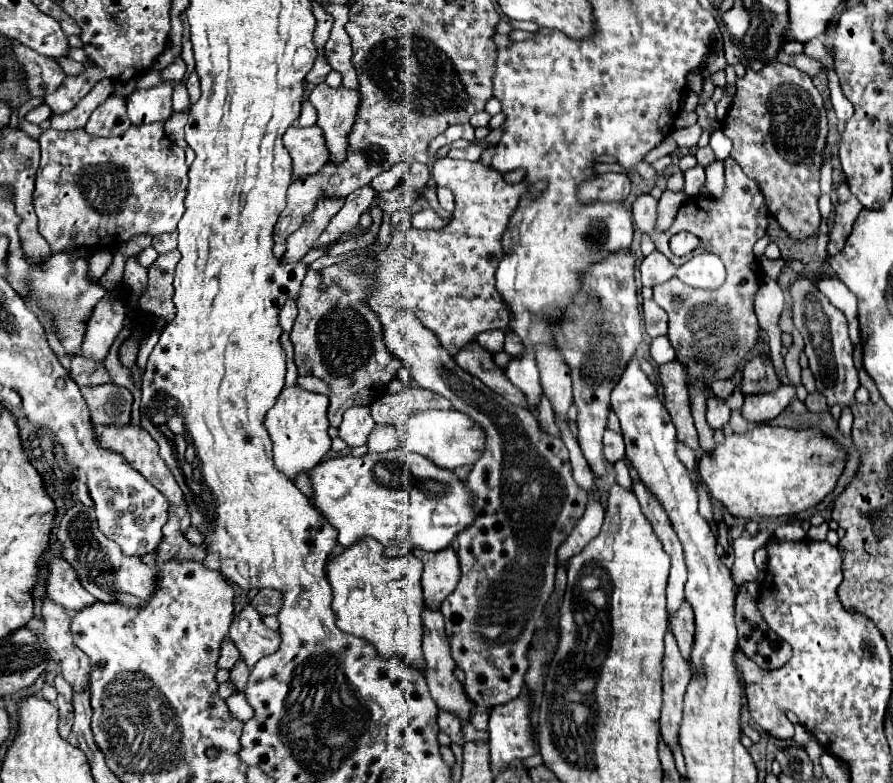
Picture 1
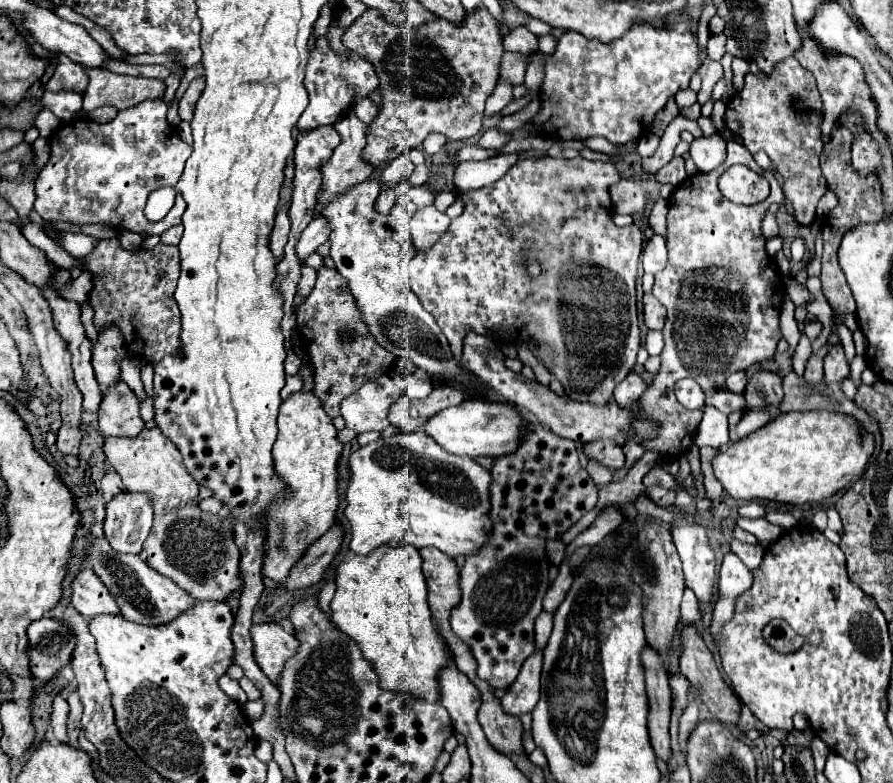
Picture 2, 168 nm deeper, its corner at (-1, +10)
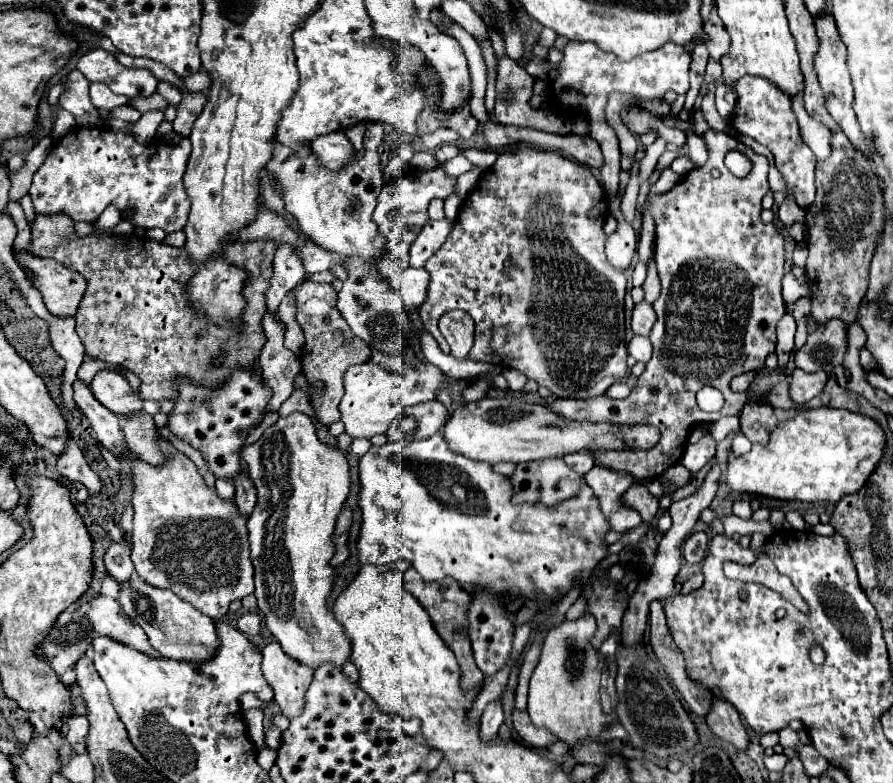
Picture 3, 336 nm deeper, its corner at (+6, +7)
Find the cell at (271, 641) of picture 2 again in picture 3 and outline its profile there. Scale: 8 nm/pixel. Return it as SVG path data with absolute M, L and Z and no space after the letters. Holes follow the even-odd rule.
M277 642L265 646L261 656L263 676L275 692L275 702L279 704L281 714L289 720L297 718L305 708L305 692L313 680L311 668L291 660Z

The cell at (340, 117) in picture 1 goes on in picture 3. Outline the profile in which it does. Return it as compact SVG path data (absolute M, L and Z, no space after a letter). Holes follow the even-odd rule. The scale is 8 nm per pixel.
M357 124L353 128L347 128L345 134L351 140L351 144L355 144L357 152L361 152L361 148L363 148L363 136L365 136L365 124Z

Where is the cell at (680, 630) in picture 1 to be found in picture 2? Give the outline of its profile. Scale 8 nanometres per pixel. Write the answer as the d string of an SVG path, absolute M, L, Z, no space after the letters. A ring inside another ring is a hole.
M686 625L684 631L680 633L680 659L678 659L678 669L690 679L692 685L698 685L702 689L702 701L710 709L710 713L714 717L718 717L726 725L732 725L732 723L738 721L740 701L734 695L734 691L722 681L720 671L718 671L718 667L714 663L712 651L706 647L702 635L698 635L698 631L692 625Z

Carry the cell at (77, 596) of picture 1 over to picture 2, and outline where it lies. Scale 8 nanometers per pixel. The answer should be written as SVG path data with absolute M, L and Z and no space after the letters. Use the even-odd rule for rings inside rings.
M80 569L72 581L70 605L84 617L94 617L98 613L118 613L114 599L104 589L102 581L94 577L92 569Z

